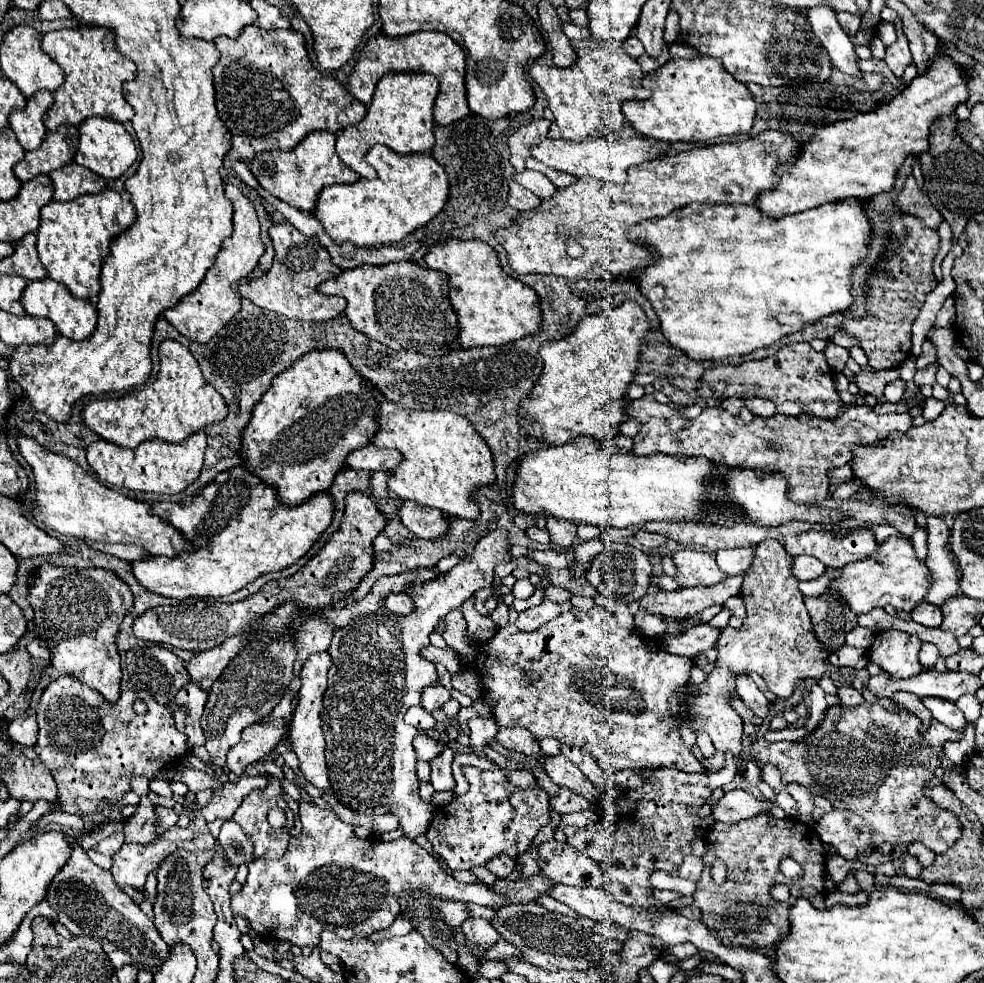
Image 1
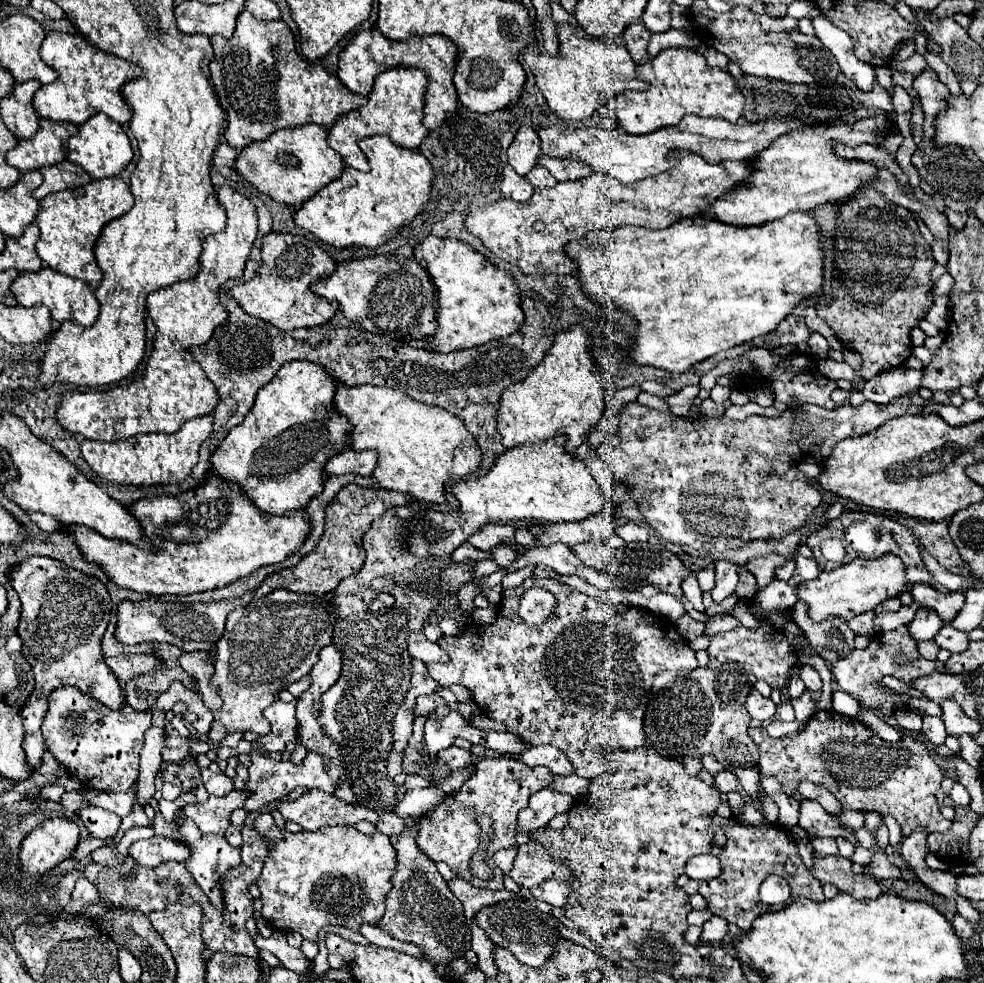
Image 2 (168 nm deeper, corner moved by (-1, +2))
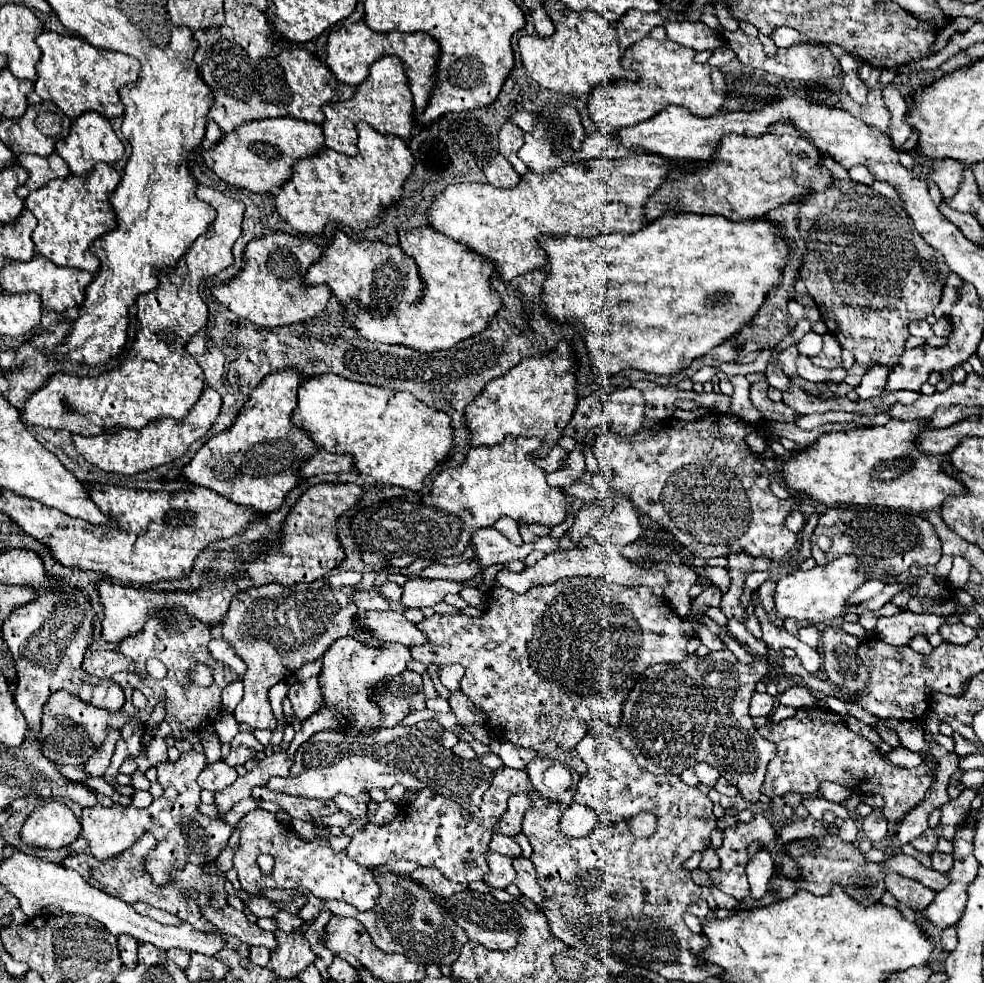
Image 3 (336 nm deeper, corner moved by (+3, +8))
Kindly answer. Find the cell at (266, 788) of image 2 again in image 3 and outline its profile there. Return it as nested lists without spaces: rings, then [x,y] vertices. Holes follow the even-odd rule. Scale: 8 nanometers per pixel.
[[[415,726],[379,728],[369,736],[349,736],[343,732],[317,732],[313,738],[309,738],[309,742],[305,742],[305,746],[297,750],[295,758],[297,760],[291,766],[289,776],[269,780],[267,786],[271,790],[293,796],[305,796],[305,798],[333,798],[335,794],[359,796],[373,788],[387,790],[395,784],[401,784],[405,786],[405,790],[421,790],[421,788],[439,790],[439,794],[445,794],[445,798],[451,798],[461,806],[475,806],[481,802],[481,794],[489,788],[489,782],[493,778],[491,768],[483,766],[479,760],[463,760],[455,756],[451,750],[441,748],[437,742],[427,738]]]

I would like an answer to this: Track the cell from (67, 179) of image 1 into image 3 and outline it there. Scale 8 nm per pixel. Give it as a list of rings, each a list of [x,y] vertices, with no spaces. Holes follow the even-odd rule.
[[[55,152],[49,156],[33,156],[33,154],[17,154],[15,156],[17,164],[23,166],[29,172],[29,178],[23,186],[19,186],[15,192],[19,198],[27,198],[29,192],[45,186],[47,182],[55,180],[55,178],[65,178],[69,176],[69,168],[63,162],[61,156],[57,156]]]

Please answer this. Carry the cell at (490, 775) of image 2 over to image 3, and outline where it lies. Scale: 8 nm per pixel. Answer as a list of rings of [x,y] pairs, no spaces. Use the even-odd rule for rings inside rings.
[[[513,768],[497,770],[491,786],[483,794],[481,804],[467,810],[453,800],[437,794],[435,790],[423,788],[417,792],[417,798],[413,802],[399,808],[399,814],[393,822],[383,826],[369,822],[365,824],[365,828],[355,832],[345,852],[353,862],[367,868],[387,864],[389,860],[409,860],[417,862],[423,868],[437,868],[451,882],[477,882],[489,872],[485,858],[485,850],[489,850],[489,840],[493,836],[493,830],[489,830],[489,826],[495,826],[495,822],[507,810],[509,796],[527,794],[531,790],[533,786],[527,772]],[[465,812],[471,812],[471,820],[465,818]]]

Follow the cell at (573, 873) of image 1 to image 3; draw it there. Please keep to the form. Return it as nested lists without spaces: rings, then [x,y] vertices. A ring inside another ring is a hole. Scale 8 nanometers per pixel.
[[[487,850],[485,852],[487,864],[489,864],[489,874],[485,874],[483,882],[491,888],[507,888],[513,882],[513,864],[509,856],[501,856],[497,852]]]

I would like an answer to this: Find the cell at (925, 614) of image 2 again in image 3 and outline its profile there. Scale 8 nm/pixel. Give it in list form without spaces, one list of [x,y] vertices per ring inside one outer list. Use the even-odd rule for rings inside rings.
[[[901,612],[891,618],[879,618],[873,636],[891,646],[907,646],[915,634],[935,634],[941,624],[945,624],[945,616]]]

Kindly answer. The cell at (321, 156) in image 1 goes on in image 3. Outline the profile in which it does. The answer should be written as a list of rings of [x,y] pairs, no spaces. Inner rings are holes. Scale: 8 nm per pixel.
[[[267,118],[245,122],[225,134],[215,146],[201,152],[205,166],[221,180],[251,192],[277,192],[291,176],[293,162],[323,148],[321,126],[297,118]]]

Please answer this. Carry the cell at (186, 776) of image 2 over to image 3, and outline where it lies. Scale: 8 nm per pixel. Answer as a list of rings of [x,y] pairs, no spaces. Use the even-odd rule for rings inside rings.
[[[195,750],[181,754],[175,764],[161,762],[159,766],[155,766],[159,776],[157,782],[163,786],[163,794],[157,800],[153,800],[153,804],[147,808],[131,808],[131,806],[103,808],[101,804],[83,808],[81,836],[87,840],[91,854],[99,862],[105,862],[131,848],[145,832],[151,832],[157,840],[157,846],[153,854],[145,856],[145,870],[155,886],[165,886],[171,869],[183,869],[190,863],[204,865],[209,860],[210,862],[215,860],[219,852],[227,846],[233,826],[229,826],[225,820],[213,820],[199,812],[201,788],[197,784],[197,776],[205,770],[205,766],[207,766],[205,754],[199,754]]]

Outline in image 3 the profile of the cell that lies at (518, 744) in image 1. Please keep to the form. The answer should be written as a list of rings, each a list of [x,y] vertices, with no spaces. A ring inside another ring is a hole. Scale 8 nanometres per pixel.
[[[459,690],[451,692],[449,706],[459,724],[485,724],[485,714],[481,714],[481,710],[477,710],[477,706],[473,706]]]

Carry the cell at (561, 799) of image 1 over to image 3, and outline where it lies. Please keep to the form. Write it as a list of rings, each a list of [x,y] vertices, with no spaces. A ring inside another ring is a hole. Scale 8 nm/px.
[[[517,794],[517,796],[509,798],[509,808],[499,818],[499,822],[495,824],[495,832],[507,834],[507,836],[515,836],[515,834],[522,832],[522,823],[527,806],[529,806],[529,796],[527,794],[521,794],[521,796]]]

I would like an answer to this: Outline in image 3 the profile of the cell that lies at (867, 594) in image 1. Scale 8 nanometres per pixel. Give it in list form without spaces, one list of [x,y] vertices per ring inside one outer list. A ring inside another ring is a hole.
[[[841,556],[825,566],[815,566],[809,572],[795,570],[787,574],[783,580],[777,582],[773,600],[775,600],[775,612],[781,620],[793,618],[793,620],[809,620],[813,624],[827,622],[831,618],[837,618],[845,612],[845,600],[853,590],[857,590],[865,582],[863,568],[853,556]]]

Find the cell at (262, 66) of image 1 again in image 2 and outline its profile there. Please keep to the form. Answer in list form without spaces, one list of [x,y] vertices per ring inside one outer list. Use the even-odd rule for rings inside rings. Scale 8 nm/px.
[[[243,10],[231,40],[215,34],[211,38],[215,56],[209,64],[217,100],[227,116],[225,142],[243,150],[253,142],[263,142],[273,132],[319,124],[331,128],[339,116],[365,106],[367,98],[353,94],[325,68],[307,62],[297,54],[295,36],[283,20],[259,22]]]

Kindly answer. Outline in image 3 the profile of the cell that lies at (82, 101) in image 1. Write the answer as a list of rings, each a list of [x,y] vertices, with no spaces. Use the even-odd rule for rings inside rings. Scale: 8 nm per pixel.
[[[57,32],[39,34],[37,44],[43,56],[37,62],[35,94],[41,100],[57,104],[71,120],[89,110],[95,110],[109,120],[123,116],[125,106],[119,100],[119,88],[137,80],[137,58],[123,52],[95,48],[81,36],[63,36]]]

